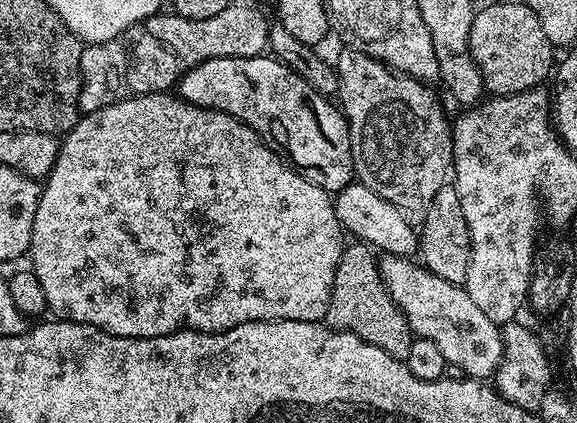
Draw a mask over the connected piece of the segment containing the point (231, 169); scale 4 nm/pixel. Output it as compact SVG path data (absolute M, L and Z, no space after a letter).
M153 91L150 95L140 95L131 97L127 101L119 101L115 105L107 105L98 111L90 111L82 114L77 120L77 124L71 128L60 140L57 148L57 160L50 169L47 178L44 180L39 197L39 205L35 209L35 221L33 222L33 232L27 252L27 259L30 259L33 276L39 281L39 286L43 289L45 306L50 312L54 311L58 320L66 323L86 323L92 327L97 327L100 331L106 331L119 337L128 339L150 339L160 335L170 335L172 331L226 331L235 329L235 325L243 325L251 321L271 321L272 319L286 319L287 321L311 321L320 323L327 313L327 305L331 301L331 289L335 285L335 269L339 265L339 257L345 250L347 243L343 238L341 222L335 213L333 204L334 196L330 192L324 191L319 185L307 181L296 169L289 166L280 155L277 155L271 148L253 132L243 121L231 117L222 111L207 109L199 105L191 105L186 99L178 97L173 93L162 93Z

